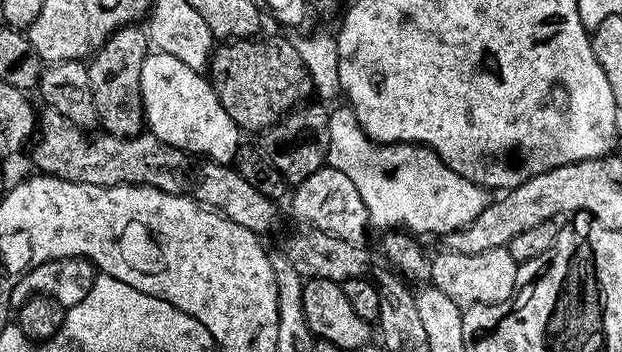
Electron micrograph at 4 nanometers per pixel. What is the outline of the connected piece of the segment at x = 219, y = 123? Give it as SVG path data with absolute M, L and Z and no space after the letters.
M153 50L146 61L142 61L140 92L147 130L157 139L185 149L213 147L215 158L220 161L235 156L242 143L241 128L237 127L230 113L222 109L222 101L218 101L211 82L201 72L190 69L190 65L182 65L182 61L170 57L170 53Z

